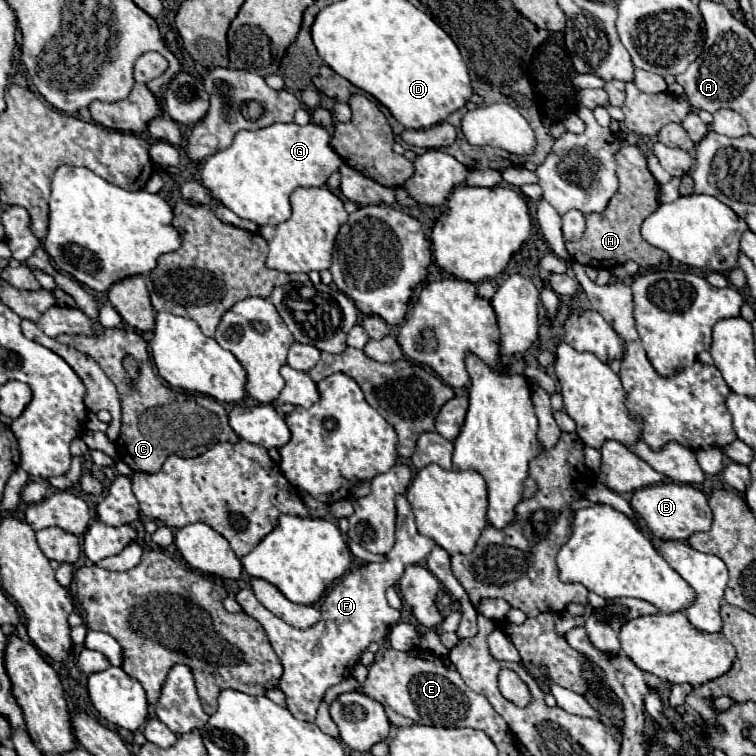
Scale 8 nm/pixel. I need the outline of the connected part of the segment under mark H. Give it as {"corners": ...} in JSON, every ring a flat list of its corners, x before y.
{"corners":[[622,144,622,148,614,156,614,162,616,162,616,176,620,182,616,194,610,198,604,212,594,212,594,214,586,216,586,232,582,234,580,240,566,242,566,250,570,252,570,256,576,262,594,266,594,268,626,264,628,260,638,262,642,268,660,266,660,264,664,264,664,258,666,258,664,252,660,248,654,248,652,244,648,244,640,234,640,226,646,220,646,216,656,212,656,208,660,206,658,182,652,176,652,172,648,170,646,158,642,156,642,152,636,146]]}

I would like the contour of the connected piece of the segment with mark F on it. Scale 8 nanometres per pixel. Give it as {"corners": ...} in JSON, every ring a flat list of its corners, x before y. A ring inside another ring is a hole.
{"corners":[[396,496,396,508,398,508,398,526,396,526,396,544,386,554,384,562,368,562,364,566,358,566,356,570,342,576,334,588,320,600,322,618,306,628,292,628,278,616,274,616,268,608,264,608,252,590,240,590,236,594,236,602,242,606,242,610,256,618,262,628,266,630,274,652,278,654,284,674,280,678,278,688,286,696,286,708,296,716,298,720,314,722,318,706,324,698,324,692,332,688,334,684,340,684,352,674,352,668,358,664,360,654,368,648,370,642,382,644,386,634,390,632,390,626,400,622,400,612,394,610,386,600,386,588,396,586,400,582,400,576,404,574,406,566,420,564,426,560,430,550,434,548,434,540,430,536,424,536,416,528,416,520,410,508,410,502,406,496]]}

